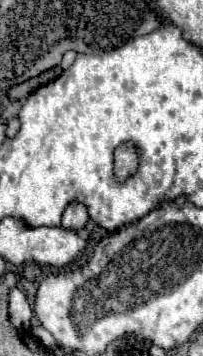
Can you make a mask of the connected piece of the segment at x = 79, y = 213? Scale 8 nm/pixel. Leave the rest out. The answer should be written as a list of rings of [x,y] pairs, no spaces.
[[[73,201],[73,203],[67,205],[67,209],[65,209],[65,213],[63,213],[61,227],[77,231],[77,229],[83,229],[83,227],[85,227],[87,219],[89,219],[87,207],[85,207],[83,203],[79,203],[79,201]]]

